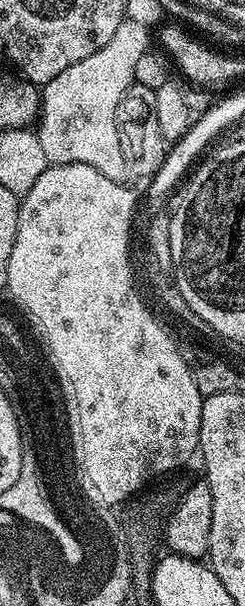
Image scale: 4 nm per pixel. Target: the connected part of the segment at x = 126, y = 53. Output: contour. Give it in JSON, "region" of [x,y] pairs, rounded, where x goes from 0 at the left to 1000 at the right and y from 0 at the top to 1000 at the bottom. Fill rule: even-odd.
{"region":[[[535,33],[490,38],[478,51],[461,51],[461,64],[445,64],[412,84],[380,84],[380,91],[331,97],[331,104],[265,111],[233,130],[171,142],[151,218],[204,271],[347,269],[396,276],[412,289],[445,289],[465,299],[502,299],[522,290],[469,201],[478,170],[494,170],[510,150],[551,139],[559,102],[620,73],[596,45]]]}

